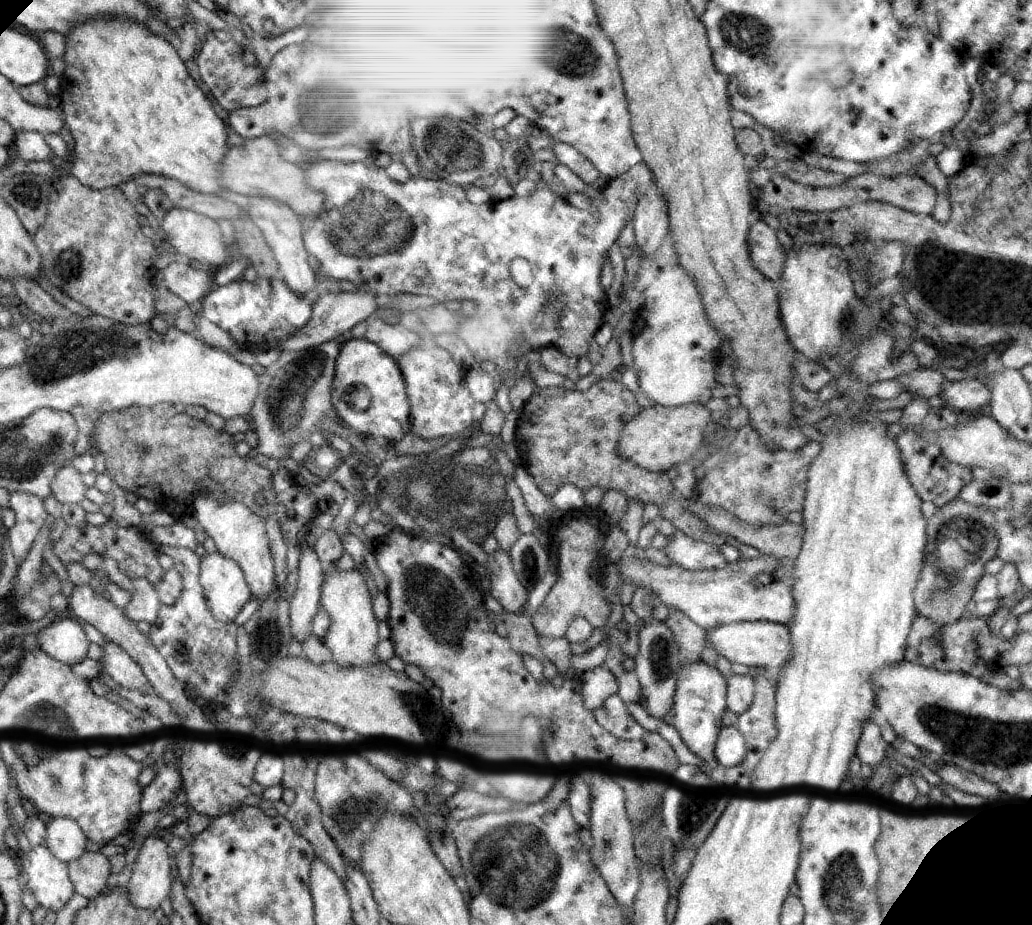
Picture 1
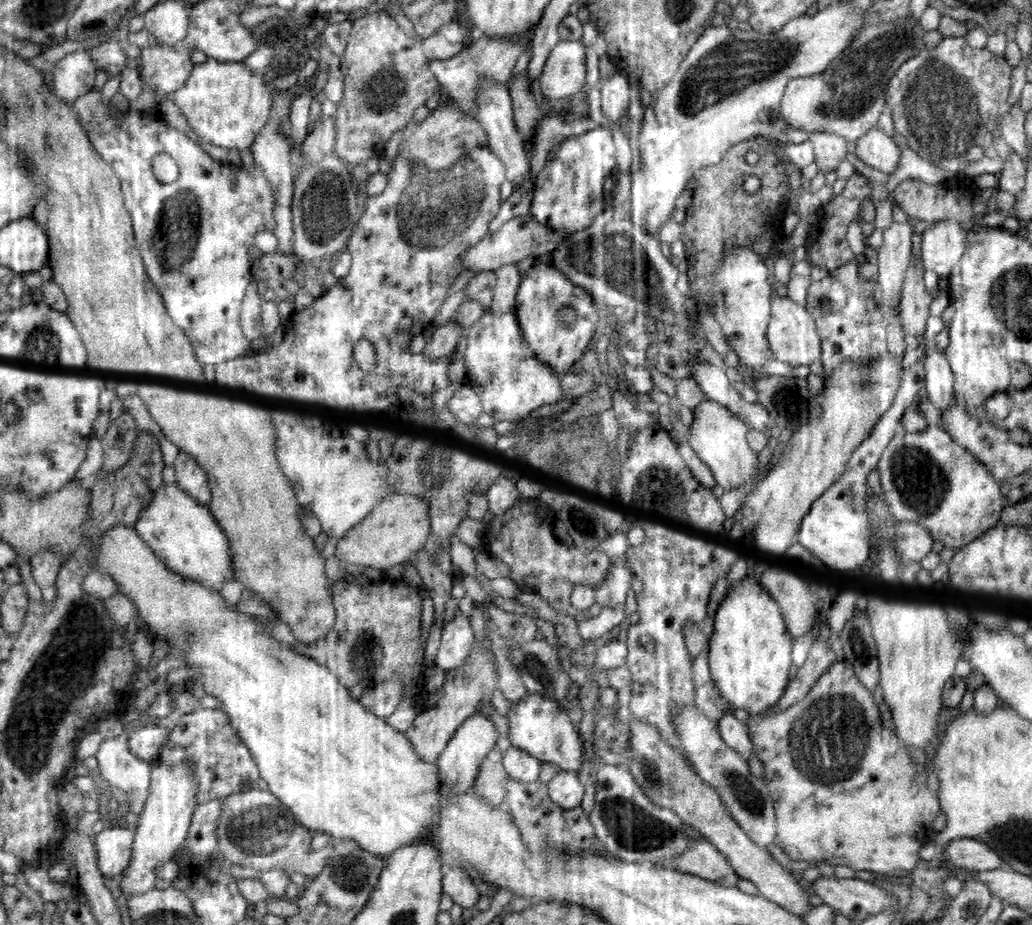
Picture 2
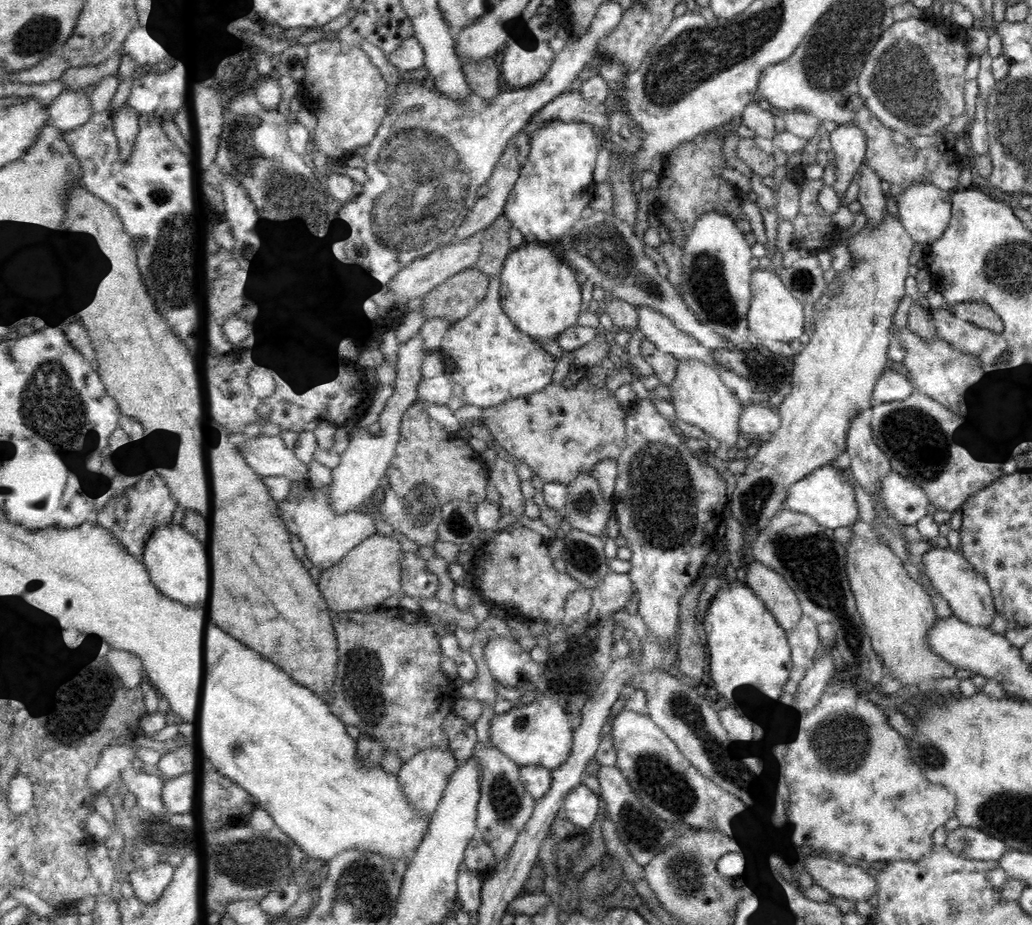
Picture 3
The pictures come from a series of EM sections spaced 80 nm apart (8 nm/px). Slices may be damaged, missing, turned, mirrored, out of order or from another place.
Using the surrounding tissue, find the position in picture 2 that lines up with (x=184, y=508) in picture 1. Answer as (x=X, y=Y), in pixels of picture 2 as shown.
(x=765, y=256)

